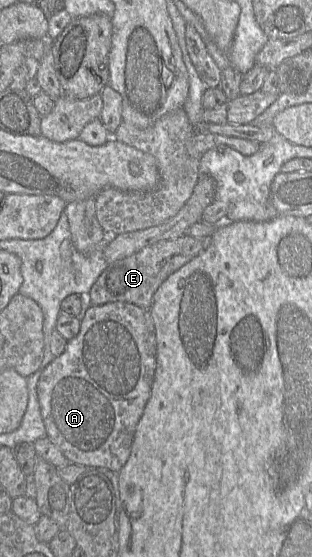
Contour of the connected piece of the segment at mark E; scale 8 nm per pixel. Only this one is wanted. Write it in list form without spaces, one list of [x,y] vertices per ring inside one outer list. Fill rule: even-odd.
[[[183,235],[176,239],[159,241],[140,251],[114,261],[100,274],[91,287],[90,299],[93,305],[110,302],[128,302],[149,309],[154,293],[172,273],[177,271],[204,250],[202,239],[191,235]]]

